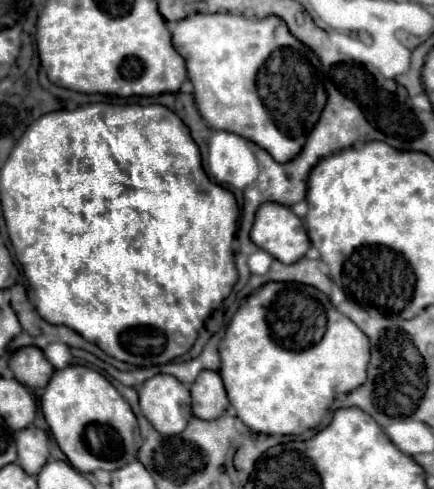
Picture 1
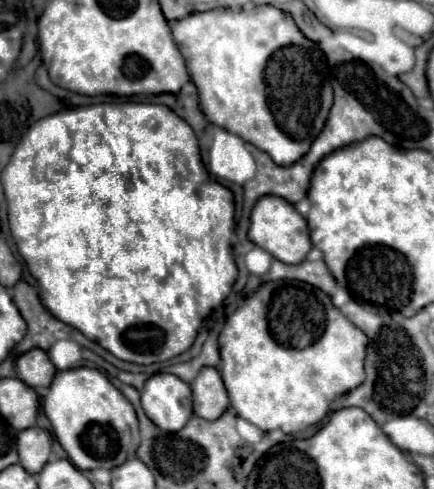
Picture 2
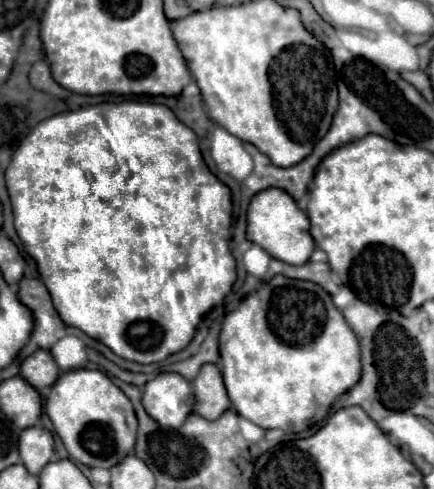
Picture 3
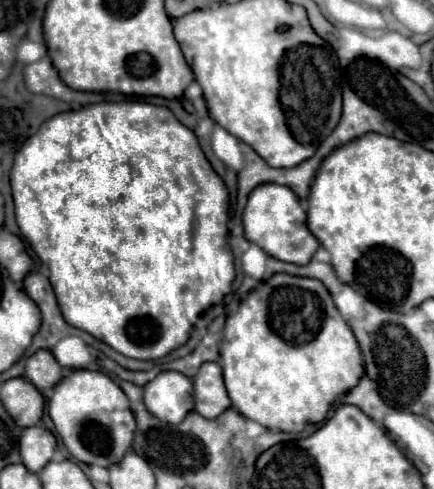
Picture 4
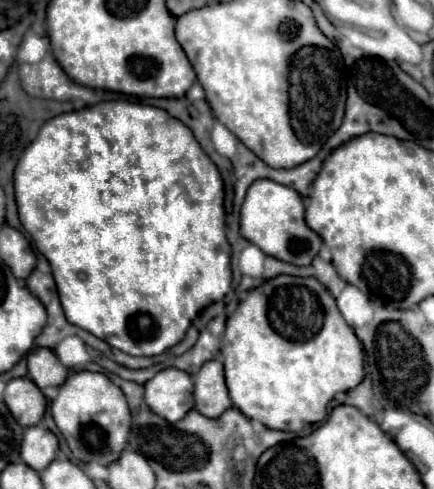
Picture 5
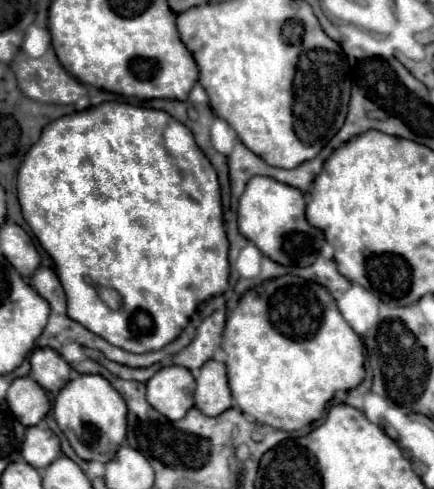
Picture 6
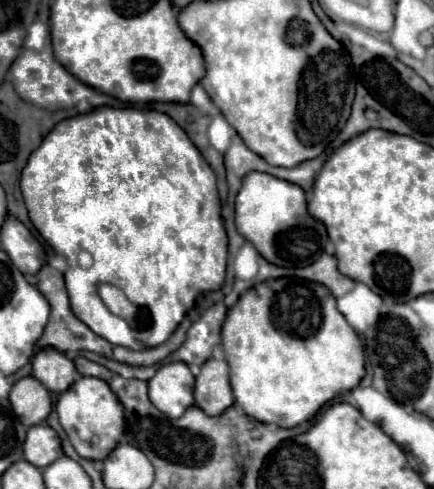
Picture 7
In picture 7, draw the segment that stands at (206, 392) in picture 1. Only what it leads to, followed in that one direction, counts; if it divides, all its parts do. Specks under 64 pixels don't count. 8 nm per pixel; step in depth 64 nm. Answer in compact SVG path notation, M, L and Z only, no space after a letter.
M210 358L202 364L200 374L196 376L194 400L208 416L218 416L234 404L228 382L228 364L224 360Z

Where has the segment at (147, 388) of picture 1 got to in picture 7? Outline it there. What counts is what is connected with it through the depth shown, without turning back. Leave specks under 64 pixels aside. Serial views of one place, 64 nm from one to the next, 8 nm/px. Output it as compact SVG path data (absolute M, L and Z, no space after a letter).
M168 362L148 380L148 396L160 412L170 418L180 418L194 404L194 382L188 364Z

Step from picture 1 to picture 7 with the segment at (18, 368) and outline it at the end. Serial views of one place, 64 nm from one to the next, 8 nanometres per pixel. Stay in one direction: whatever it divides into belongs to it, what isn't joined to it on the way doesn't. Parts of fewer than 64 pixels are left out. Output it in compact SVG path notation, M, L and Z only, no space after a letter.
M42 348L32 360L32 376L50 392L62 394L74 384L76 366L64 352L56 352L56 348Z

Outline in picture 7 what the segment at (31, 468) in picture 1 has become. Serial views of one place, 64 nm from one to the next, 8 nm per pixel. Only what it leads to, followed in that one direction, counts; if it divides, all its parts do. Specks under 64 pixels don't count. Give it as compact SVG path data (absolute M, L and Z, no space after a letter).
M36 424L28 430L26 442L24 442L24 458L30 464L38 468L46 468L60 454L62 454L60 438L56 430L52 430L48 424Z

